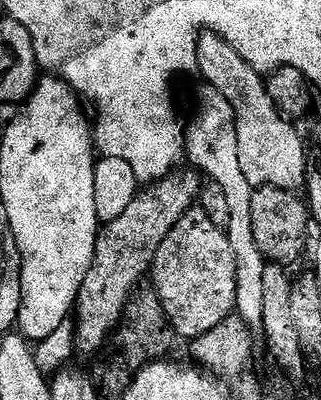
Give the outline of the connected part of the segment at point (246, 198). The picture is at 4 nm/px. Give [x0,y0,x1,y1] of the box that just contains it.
[184,110,270,327]

